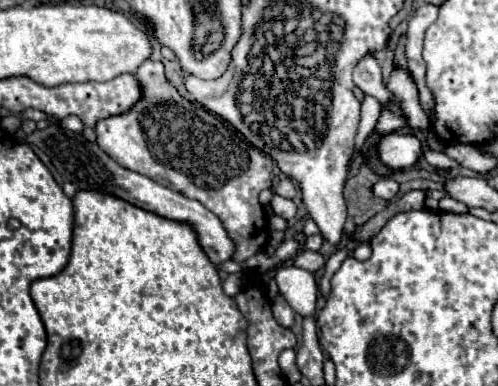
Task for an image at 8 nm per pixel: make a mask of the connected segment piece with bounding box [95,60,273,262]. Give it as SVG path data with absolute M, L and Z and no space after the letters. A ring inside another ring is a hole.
M147 60L147 64L139 66L135 78L141 88L141 98L127 112L97 122L99 148L123 164L123 168L199 200L215 212L237 244L233 260L243 262L261 252L267 244L269 230L257 196L261 190L271 188L273 160L247 140L245 148L241 148L243 138L229 122L183 98L165 78L161 62Z

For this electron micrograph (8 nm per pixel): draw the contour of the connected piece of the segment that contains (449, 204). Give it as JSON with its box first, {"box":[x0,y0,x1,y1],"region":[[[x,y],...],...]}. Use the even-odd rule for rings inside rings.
{"box":[439,198,469,214],"region":[[[441,198],[439,200],[439,210],[441,212],[451,212],[451,214],[465,214],[469,208],[455,198]]]}

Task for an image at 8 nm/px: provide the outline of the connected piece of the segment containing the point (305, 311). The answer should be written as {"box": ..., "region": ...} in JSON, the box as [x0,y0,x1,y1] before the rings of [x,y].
{"box":[275,264,317,316],"region":[[[281,264],[275,268],[275,282],[279,286],[281,296],[287,304],[301,316],[315,314],[315,300],[317,300],[317,282],[313,272],[291,266],[285,268]]]}

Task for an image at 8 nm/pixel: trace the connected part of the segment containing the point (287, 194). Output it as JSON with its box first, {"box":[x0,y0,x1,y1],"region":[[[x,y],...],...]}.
{"box":[275,178,297,198],"region":[[[283,178],[283,180],[277,184],[275,192],[277,192],[279,196],[283,196],[283,198],[295,198],[297,188],[295,188],[295,184],[293,184],[289,178]]]}

